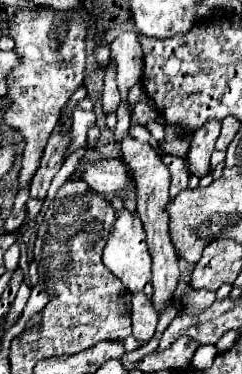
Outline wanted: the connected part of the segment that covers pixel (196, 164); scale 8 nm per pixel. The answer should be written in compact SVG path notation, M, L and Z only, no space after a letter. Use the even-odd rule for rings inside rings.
M207 122L203 124L191 138L191 148L189 148L189 154L185 156L187 160L187 172L193 174L193 176L207 176L209 174L209 158L211 158L211 152L215 148L215 140L219 136L219 128L221 128L221 122Z

